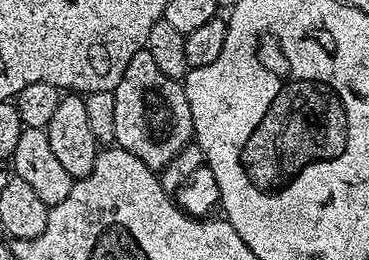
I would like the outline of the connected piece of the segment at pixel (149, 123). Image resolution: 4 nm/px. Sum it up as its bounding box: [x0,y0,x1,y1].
[113,49,193,172]

